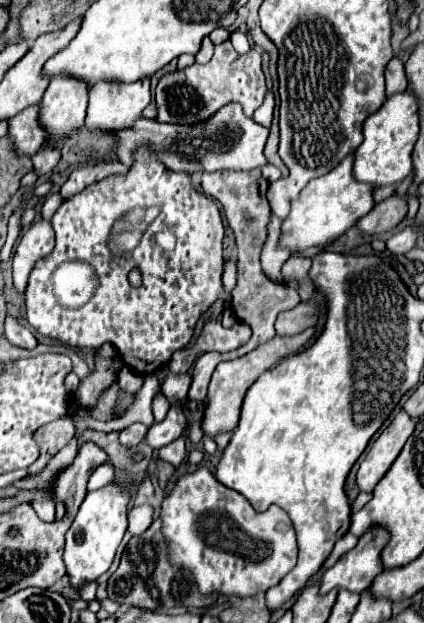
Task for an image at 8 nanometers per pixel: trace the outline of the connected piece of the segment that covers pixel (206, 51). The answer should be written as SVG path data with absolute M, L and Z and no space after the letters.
M207 37L207 39L203 41L203 45L201 45L201 51L195 55L195 61L197 61L197 63L207 63L211 57L213 57L213 43L211 43L211 39Z

